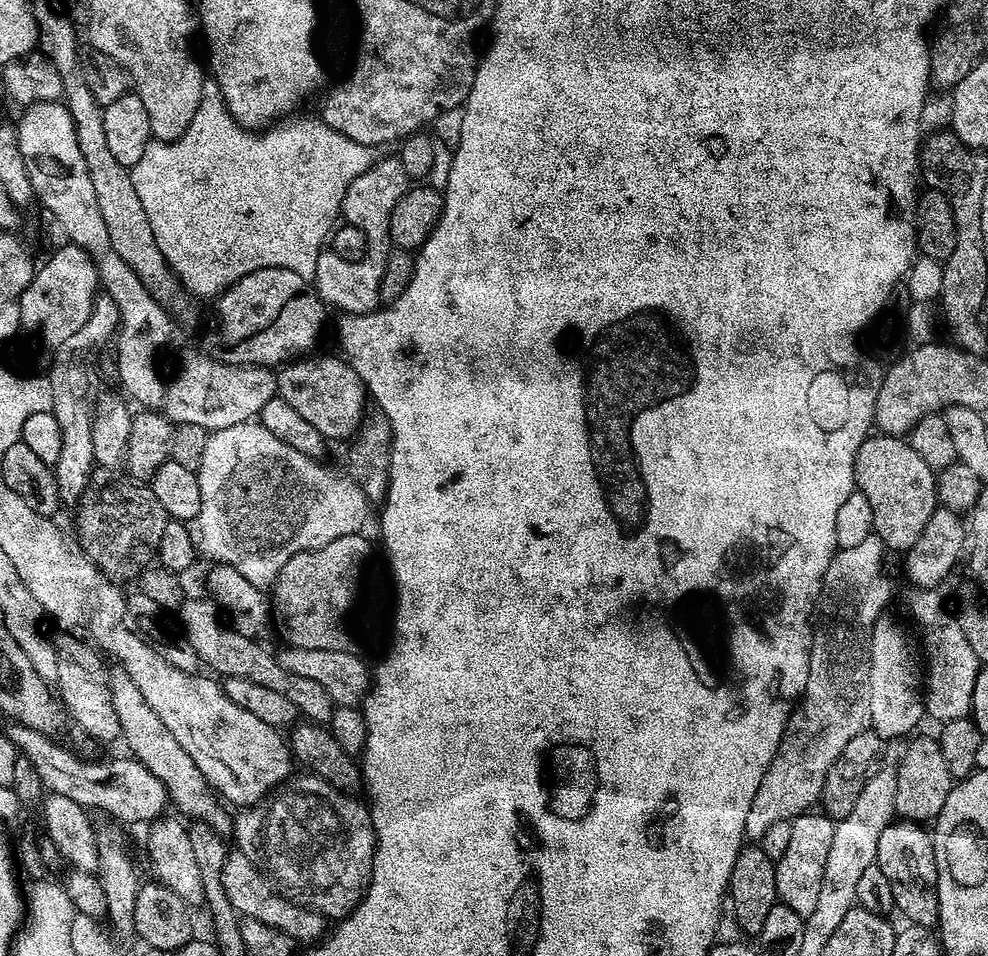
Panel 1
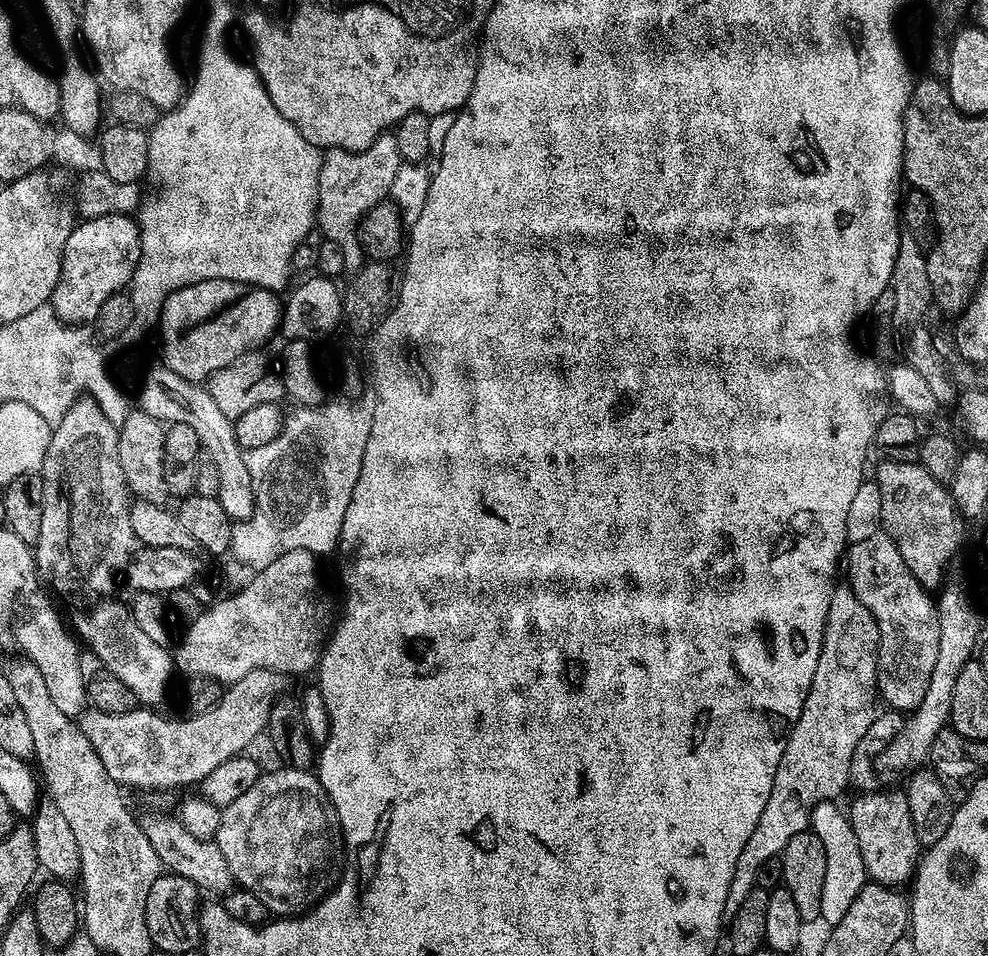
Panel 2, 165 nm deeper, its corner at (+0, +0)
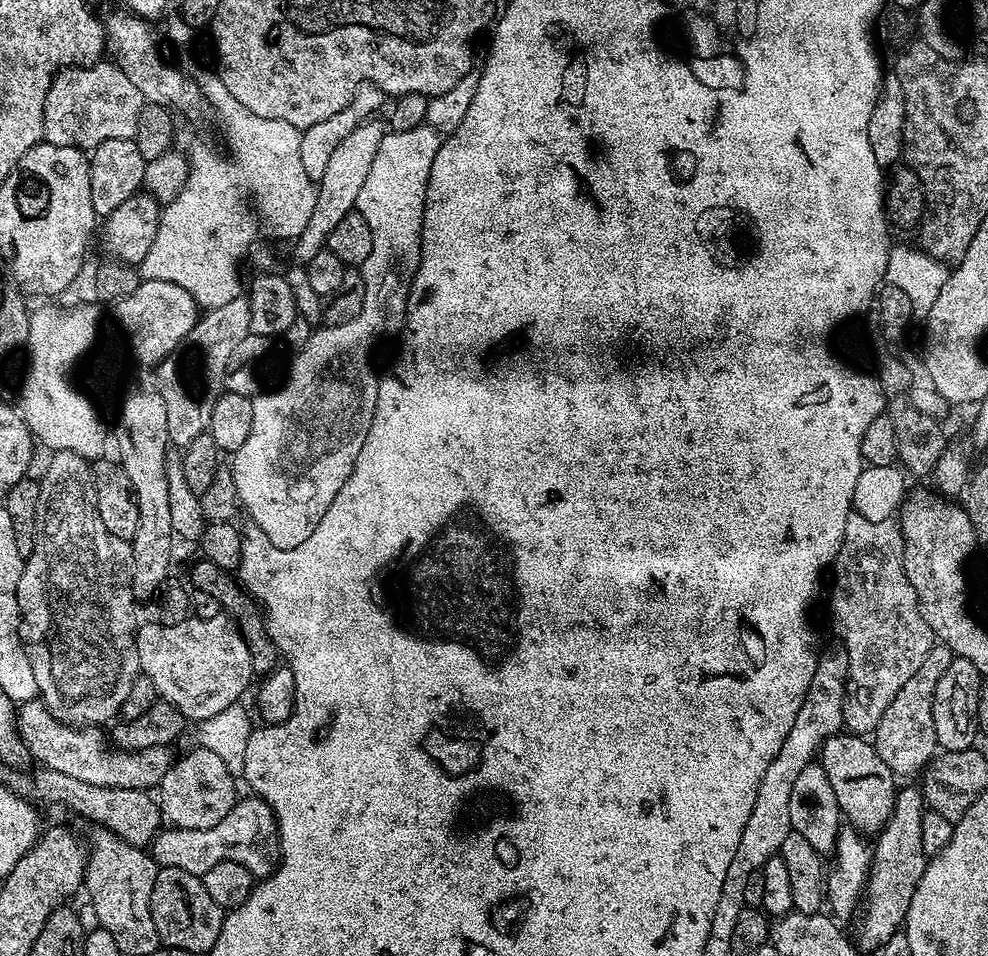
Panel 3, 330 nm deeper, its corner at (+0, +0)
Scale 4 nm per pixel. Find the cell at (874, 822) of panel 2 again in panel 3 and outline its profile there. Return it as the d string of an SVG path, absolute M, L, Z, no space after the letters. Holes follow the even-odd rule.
M837 734L826 738L818 753L818 763L830 780L838 798L840 815L861 834L879 834L891 818L898 791L897 777L878 758L876 745L860 734Z

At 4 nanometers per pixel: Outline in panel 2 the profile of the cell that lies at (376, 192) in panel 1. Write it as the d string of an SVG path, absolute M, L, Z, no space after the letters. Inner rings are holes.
M381 134L369 148L363 148L361 152L351 152L346 148L333 148L323 153L318 174L318 190L316 191L316 223L319 231L324 231L323 235L327 239L338 242L338 246L342 250L345 269L349 273L356 272L366 260L358 235L360 221L375 204L381 203L389 195L401 163L396 138L392 134Z

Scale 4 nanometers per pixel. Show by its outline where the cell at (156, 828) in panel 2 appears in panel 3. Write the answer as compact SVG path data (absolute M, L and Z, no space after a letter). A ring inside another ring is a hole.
M43 766L37 767L28 778L27 795L50 804L62 804L78 815L94 820L99 827L109 828L128 844L145 847L161 827L159 803L153 795L140 788L95 786L81 782L68 774L59 773Z

